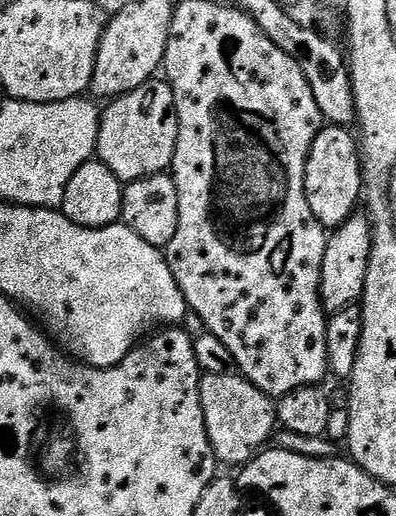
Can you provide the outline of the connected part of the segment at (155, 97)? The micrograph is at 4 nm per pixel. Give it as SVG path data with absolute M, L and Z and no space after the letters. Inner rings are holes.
M155 77L140 85L140 89L129 91L105 104L98 125L96 155L104 166L112 169L116 178L123 181L161 175L170 171L177 136L174 94L169 83Z

